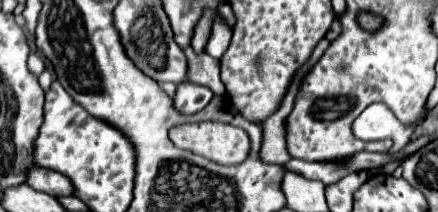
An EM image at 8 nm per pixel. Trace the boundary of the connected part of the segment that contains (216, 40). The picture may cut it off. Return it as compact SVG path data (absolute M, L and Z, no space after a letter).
M217 16L217 18L215 18L215 24L213 24L211 38L209 38L209 42L207 42L205 52L207 52L209 56L213 56L213 58L221 58L221 56L225 54L225 50L227 50L229 42L231 42L231 28L223 24L221 16Z

